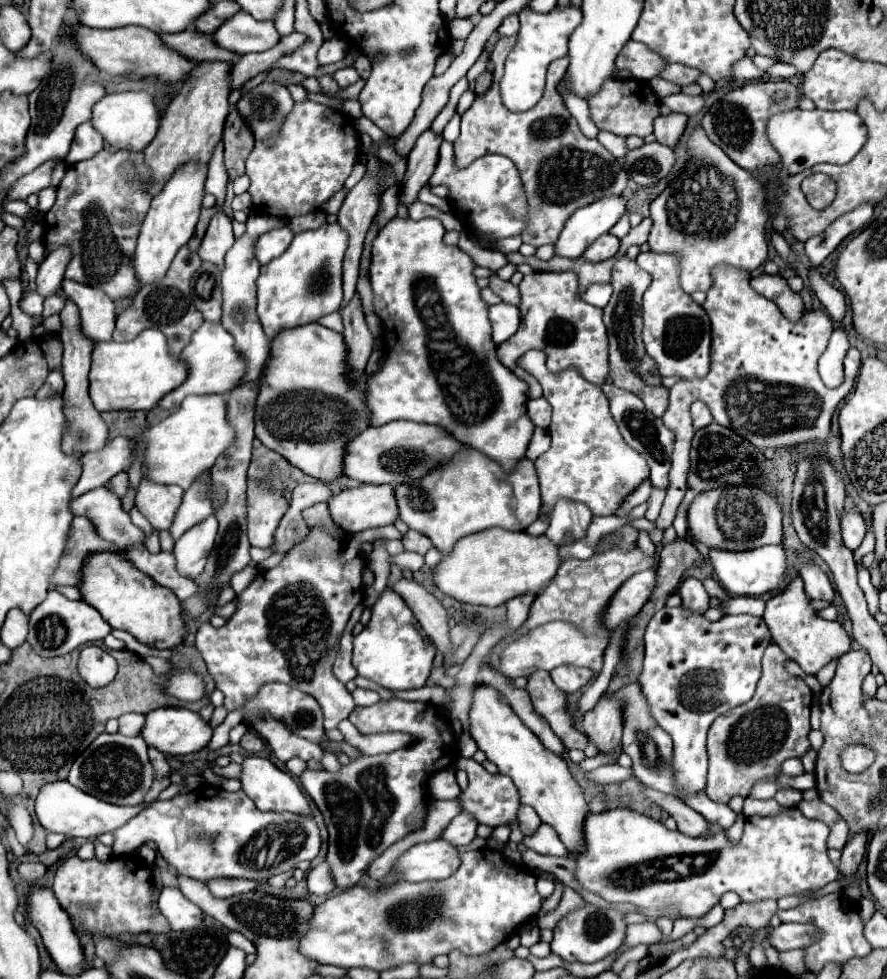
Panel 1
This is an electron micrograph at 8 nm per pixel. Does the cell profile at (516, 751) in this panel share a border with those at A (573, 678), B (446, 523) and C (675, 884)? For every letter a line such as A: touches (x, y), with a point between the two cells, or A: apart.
A: apart
B: apart
C: touches (582, 835)

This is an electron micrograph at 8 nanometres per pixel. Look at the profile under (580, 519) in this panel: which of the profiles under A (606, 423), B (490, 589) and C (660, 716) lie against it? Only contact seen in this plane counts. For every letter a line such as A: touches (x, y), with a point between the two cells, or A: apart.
A: touches (574, 502)
B: touches (551, 540)
C: apart

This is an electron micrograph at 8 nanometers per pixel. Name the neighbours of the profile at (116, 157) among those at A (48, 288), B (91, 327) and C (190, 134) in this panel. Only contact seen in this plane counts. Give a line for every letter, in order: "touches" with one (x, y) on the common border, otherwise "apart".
A: touches (69, 258)
B: touches (91, 286)
C: touches (146, 166)

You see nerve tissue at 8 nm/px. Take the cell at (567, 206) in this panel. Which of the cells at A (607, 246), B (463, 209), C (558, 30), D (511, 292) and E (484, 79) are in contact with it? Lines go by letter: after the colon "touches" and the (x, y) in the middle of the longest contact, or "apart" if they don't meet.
A: apart
B: touches (515, 167)
C: touches (503, 74)
D: apart
E: touches (489, 86)

